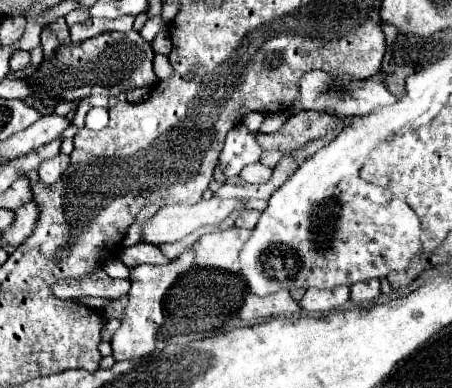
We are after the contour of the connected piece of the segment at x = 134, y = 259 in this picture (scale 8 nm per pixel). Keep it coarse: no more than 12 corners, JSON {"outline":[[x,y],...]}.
{"outline":[[132,245],[120,253],[126,267],[162,265],[168,259],[154,245]]}

